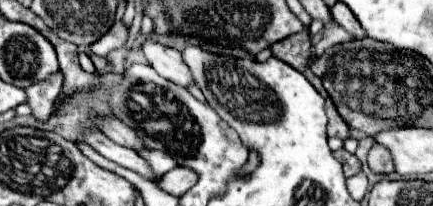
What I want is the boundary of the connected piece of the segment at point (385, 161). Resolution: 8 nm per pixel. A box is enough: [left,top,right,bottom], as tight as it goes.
[368,143,394,173]

